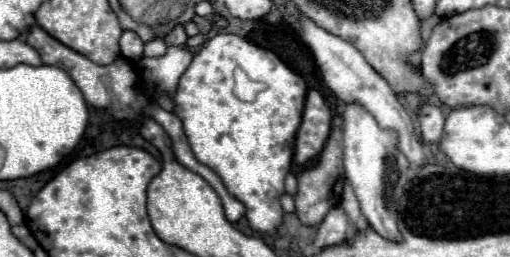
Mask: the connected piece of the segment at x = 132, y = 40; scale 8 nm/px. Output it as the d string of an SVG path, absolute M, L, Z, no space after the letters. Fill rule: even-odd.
M125 31L125 33L121 35L119 45L121 45L121 55L123 55L125 59L137 61L137 59L143 57L143 45L145 45L145 43L139 39L139 35L135 35L135 31Z

